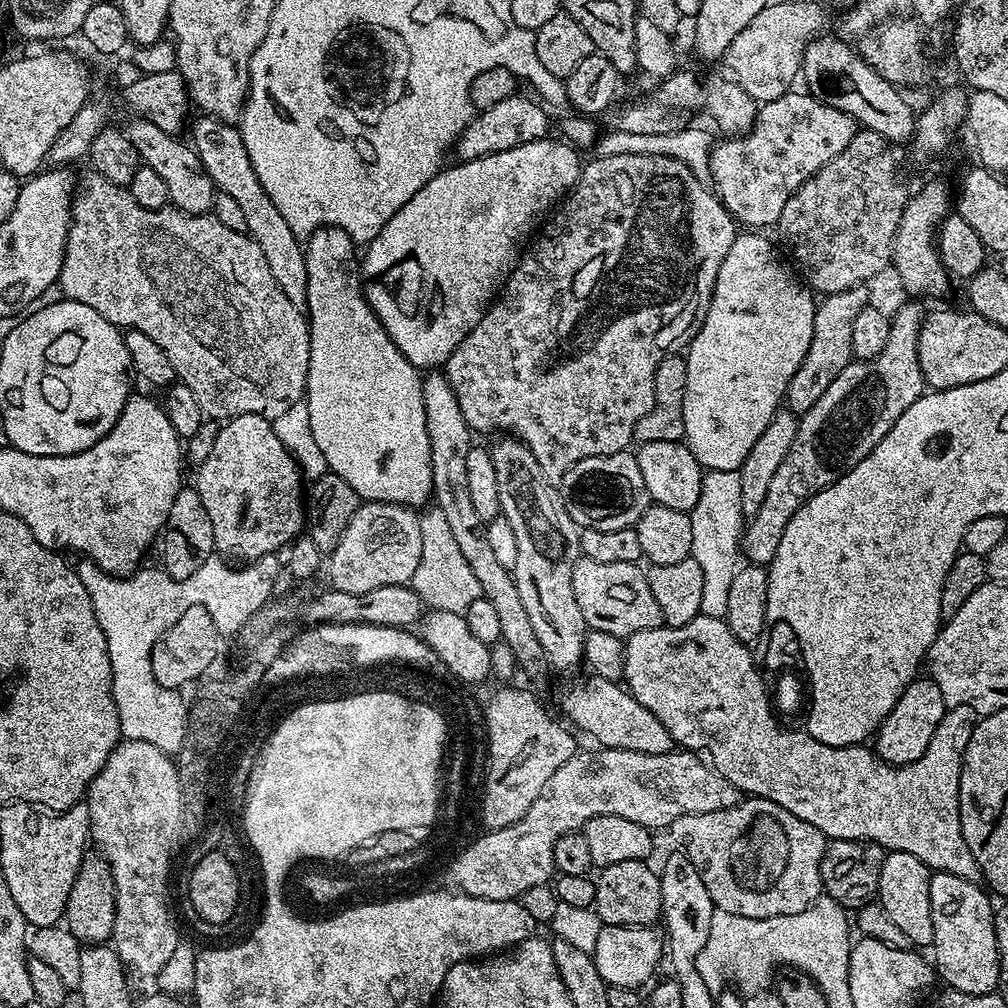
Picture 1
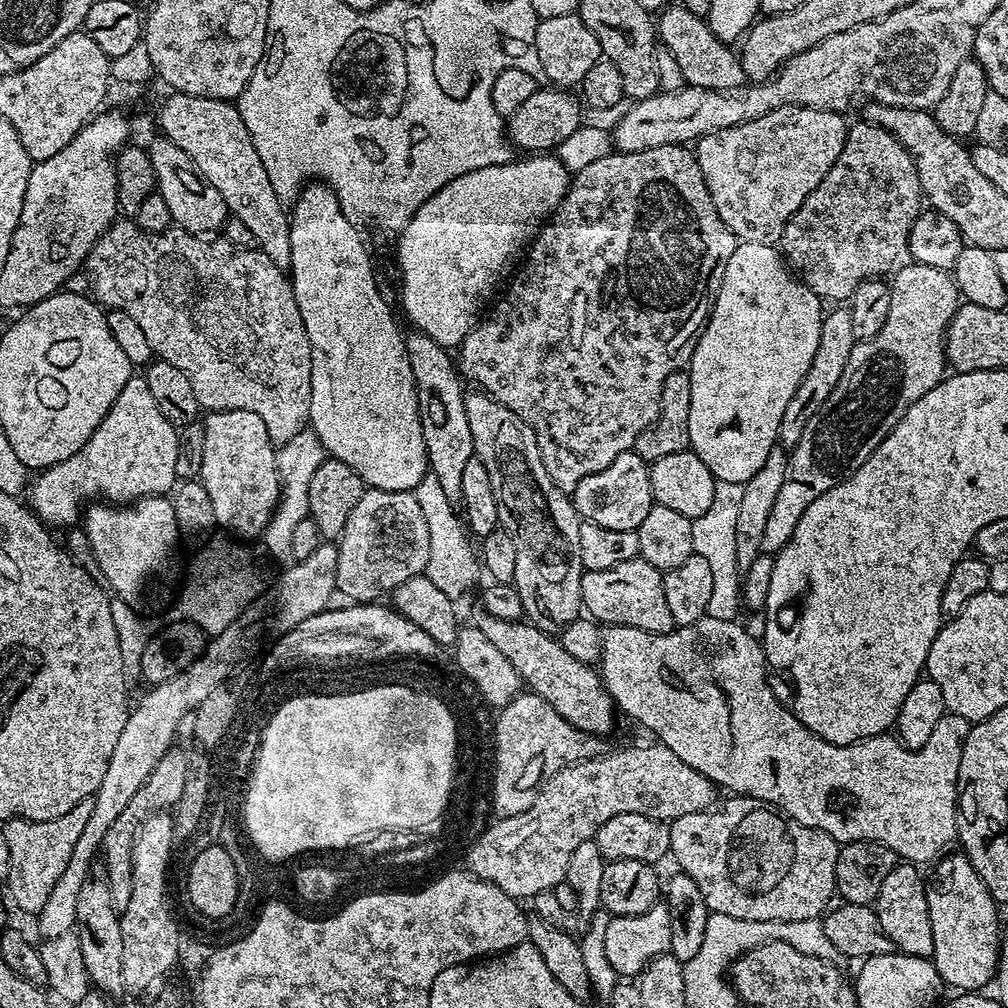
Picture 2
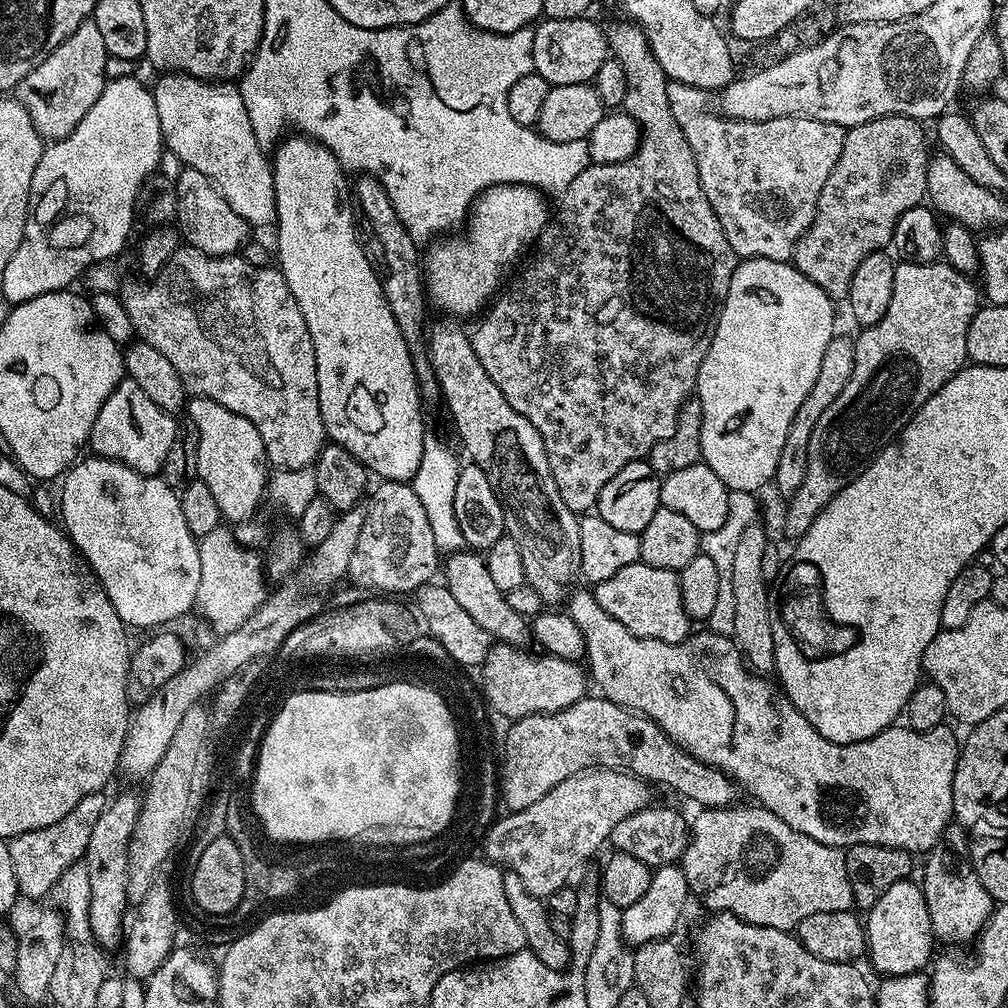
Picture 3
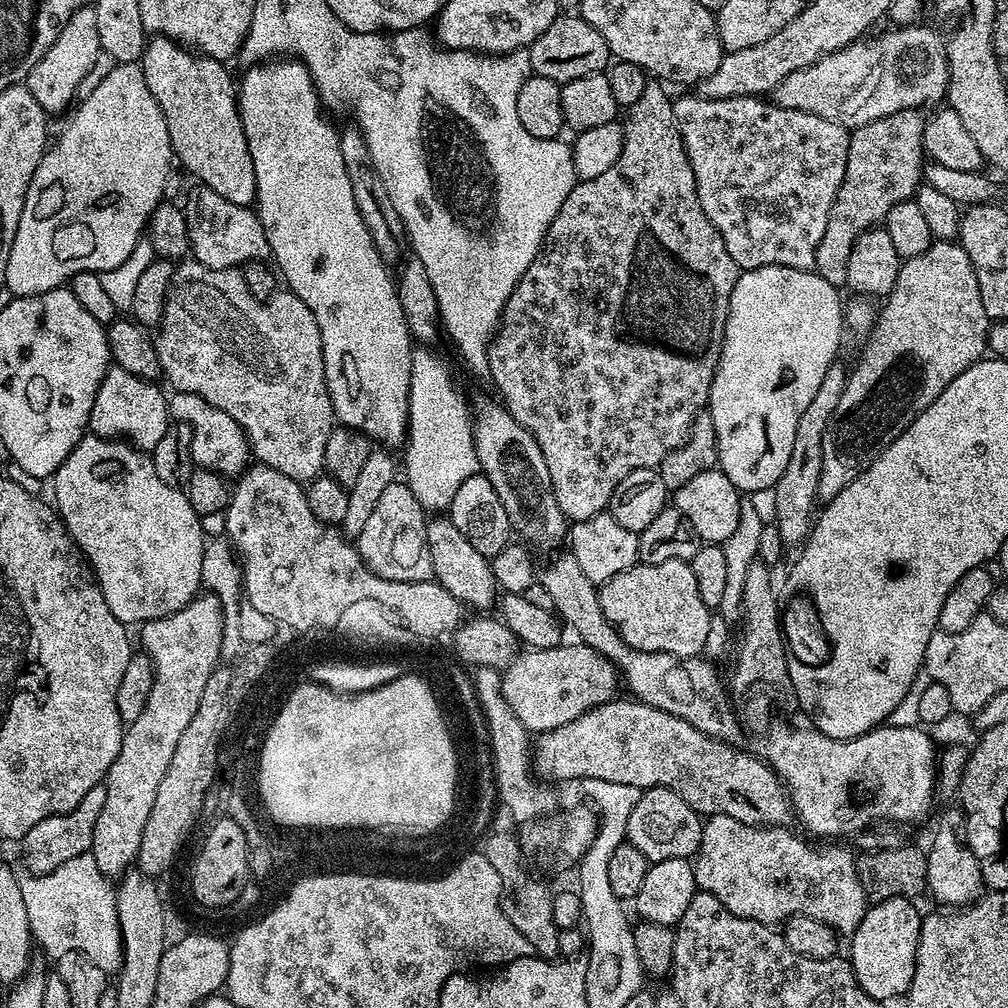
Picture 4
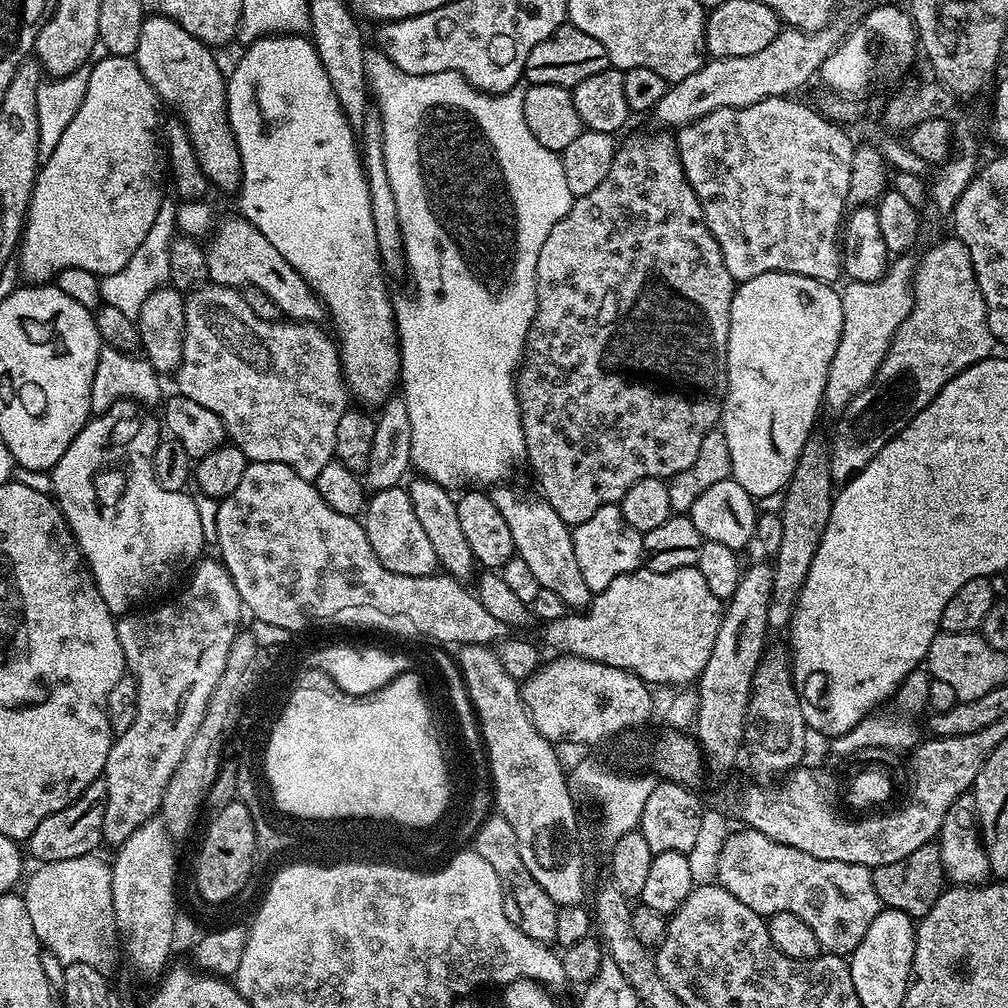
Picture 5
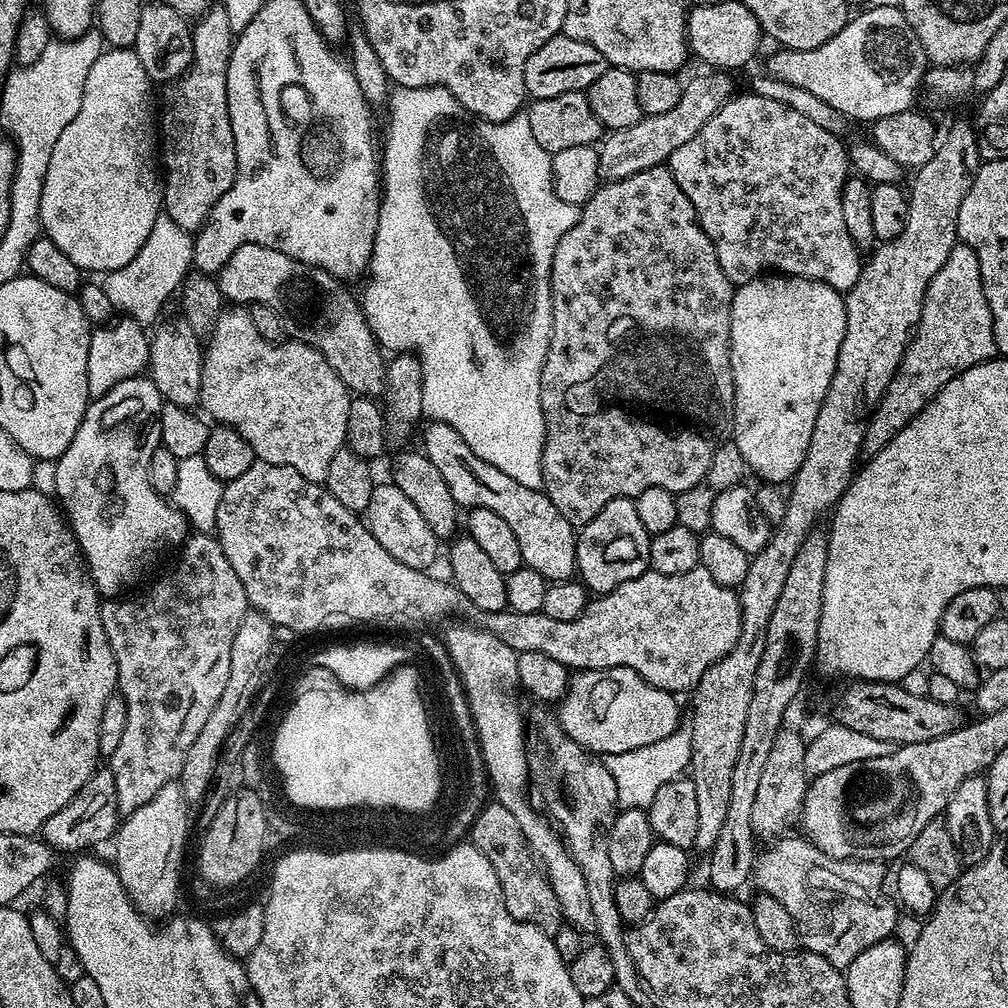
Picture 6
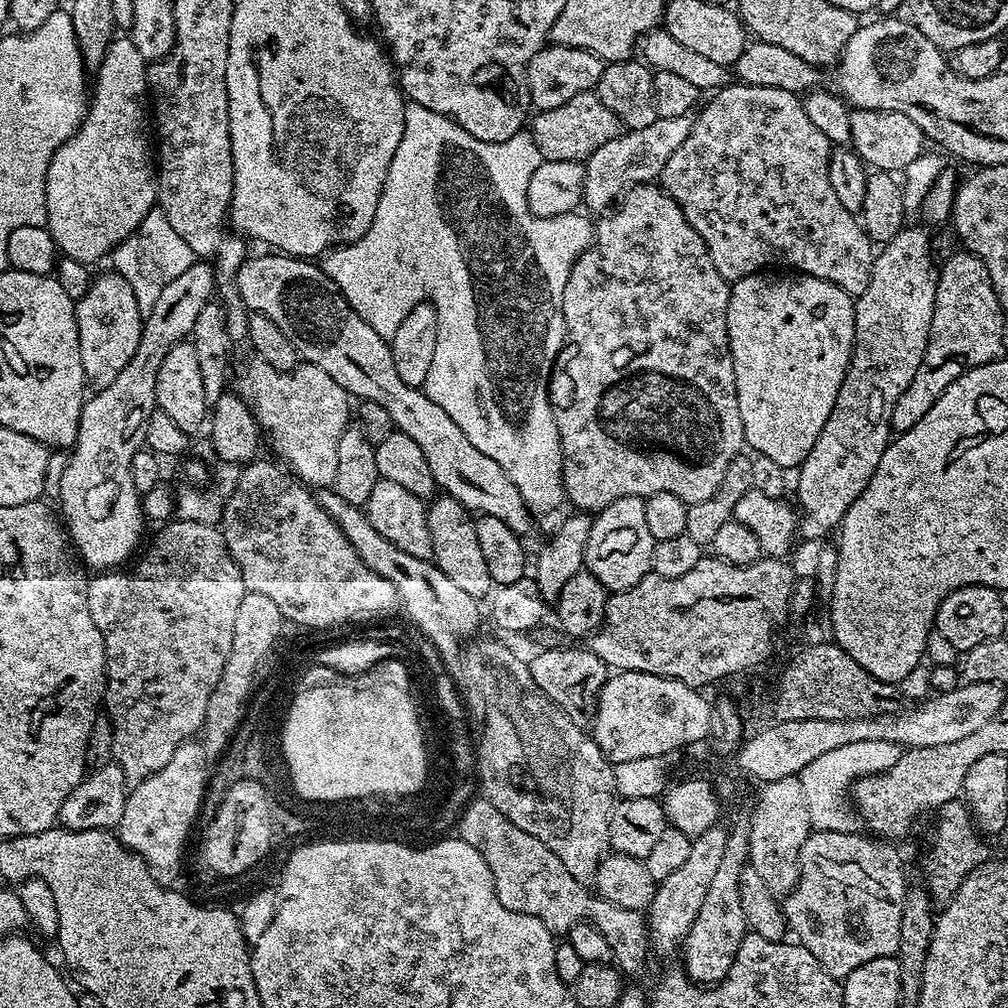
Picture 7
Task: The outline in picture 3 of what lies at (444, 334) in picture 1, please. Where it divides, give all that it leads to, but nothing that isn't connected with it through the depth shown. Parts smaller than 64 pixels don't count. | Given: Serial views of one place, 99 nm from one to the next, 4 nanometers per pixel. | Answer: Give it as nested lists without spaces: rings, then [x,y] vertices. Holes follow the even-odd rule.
[[[496,184],[481,192],[468,213],[464,236],[437,239],[427,249],[426,296],[431,307],[433,304],[441,308],[448,318],[479,313],[505,283],[504,271],[519,258],[527,244],[535,245],[548,225],[550,204],[548,208],[544,200],[545,193],[528,184]]]

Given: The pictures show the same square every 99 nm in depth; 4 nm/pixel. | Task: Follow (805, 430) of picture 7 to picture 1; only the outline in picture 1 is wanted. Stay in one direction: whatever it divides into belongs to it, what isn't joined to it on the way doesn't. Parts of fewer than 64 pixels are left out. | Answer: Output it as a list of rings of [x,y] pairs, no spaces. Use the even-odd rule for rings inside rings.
[[[752,230],[737,235],[734,246],[730,246],[730,254],[722,258],[722,270],[718,270],[712,299],[686,351],[686,398],[682,406],[684,440],[701,469],[739,470],[762,430],[766,430],[781,411],[790,378],[794,378],[802,358],[806,358],[806,350],[810,350],[817,301],[795,275],[792,277],[788,273],[789,265],[785,264],[764,234]]]

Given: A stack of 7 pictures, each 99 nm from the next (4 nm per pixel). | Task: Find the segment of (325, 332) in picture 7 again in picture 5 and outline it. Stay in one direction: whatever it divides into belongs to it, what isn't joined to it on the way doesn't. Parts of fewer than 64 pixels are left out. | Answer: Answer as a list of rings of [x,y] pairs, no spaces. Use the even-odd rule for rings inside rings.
[[[233,214],[229,220],[224,220],[215,225],[210,239],[206,244],[206,255],[208,258],[208,280],[214,284],[221,284],[227,288],[243,290],[248,286],[258,286],[264,294],[270,294],[274,302],[278,302],[278,310],[281,317],[295,320],[302,324],[320,324],[326,316],[324,303],[313,292],[312,287],[274,250],[262,234],[252,225],[252,221],[245,220],[239,214]],[[496,488],[490,492],[494,506],[498,506],[498,511],[502,513],[502,518],[506,518],[506,526],[510,526],[510,534],[514,538],[516,555],[530,566],[530,570],[538,578],[541,588],[554,590],[558,598],[562,598],[568,604],[569,609],[583,610],[592,602],[594,593],[586,586],[586,581],[582,578],[582,570],[578,570],[578,558],[574,558],[574,542],[572,541],[572,528],[558,518],[554,506],[550,506],[547,500],[532,496],[523,496],[516,488]]]

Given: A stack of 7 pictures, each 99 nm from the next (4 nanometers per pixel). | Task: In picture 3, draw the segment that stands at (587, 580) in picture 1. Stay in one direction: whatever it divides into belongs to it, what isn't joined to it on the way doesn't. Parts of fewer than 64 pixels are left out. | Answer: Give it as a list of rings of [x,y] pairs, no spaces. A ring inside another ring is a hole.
[[[637,562],[618,570],[614,578],[595,585],[594,591],[598,606],[622,622],[630,634],[671,644],[682,642],[690,634],[690,621],[682,606],[680,577],[675,572]]]

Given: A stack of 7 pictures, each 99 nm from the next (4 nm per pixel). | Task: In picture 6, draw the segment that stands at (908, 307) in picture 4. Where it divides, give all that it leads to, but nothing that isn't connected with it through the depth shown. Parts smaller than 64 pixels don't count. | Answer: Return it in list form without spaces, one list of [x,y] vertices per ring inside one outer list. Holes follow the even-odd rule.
[[[958,242],[954,250],[950,250],[950,258],[942,262],[942,270],[938,270],[928,283],[920,320],[908,341],[908,349],[904,351],[896,377],[871,409],[863,455],[868,458],[877,456],[935,398],[938,390],[950,382],[950,378],[996,355],[992,315],[982,290],[978,254],[974,254],[970,246]]]

